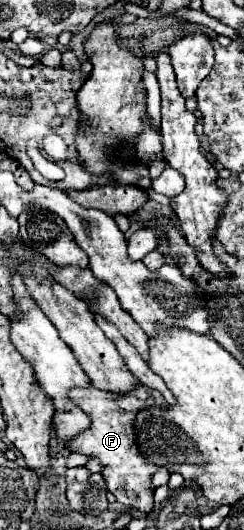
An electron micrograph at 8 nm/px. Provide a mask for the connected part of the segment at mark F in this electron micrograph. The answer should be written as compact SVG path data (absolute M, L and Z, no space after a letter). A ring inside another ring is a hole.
M96 387L74 389L70 393L70 399L74 399L74 403L78 403L92 417L92 427L88 431L84 431L82 435L78 435L78 439L74 439L70 443L70 449L92 455L94 459L98 459L100 463L106 465L102 475L106 479L108 491L114 493L118 503L122 503L126 507L134 507L142 513L154 511L152 475L158 471L158 467L154 463L150 463L146 457L142 457L142 453L138 451L134 421L136 421L138 411L150 409L154 405L168 407L168 403L164 399L160 399L158 391L150 391L150 387L138 387L126 395L106 393Z

